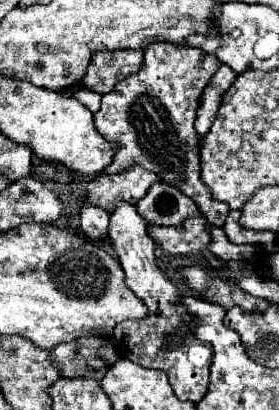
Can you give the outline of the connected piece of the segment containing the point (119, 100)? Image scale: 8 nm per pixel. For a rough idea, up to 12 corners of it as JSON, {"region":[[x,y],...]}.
{"region":[[151,43],[103,95],[117,175],[141,165],[215,225],[193,127],[215,55]]}

